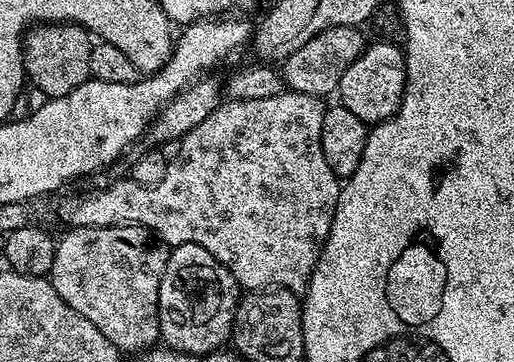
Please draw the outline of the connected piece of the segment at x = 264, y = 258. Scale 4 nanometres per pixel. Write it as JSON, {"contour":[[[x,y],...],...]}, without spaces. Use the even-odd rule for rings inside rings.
{"contour":[[[290,90],[281,91],[273,98],[224,99],[205,122],[197,122],[183,136],[177,158],[167,161],[165,178],[157,186],[146,188],[136,180],[124,178],[92,196],[60,195],[55,216],[68,229],[140,224],[168,246],[205,246],[233,274],[240,289],[267,290],[278,286],[296,294],[306,293],[333,226],[341,187],[340,177],[325,162],[321,146],[325,108],[319,104],[322,104],[320,97]]]}

